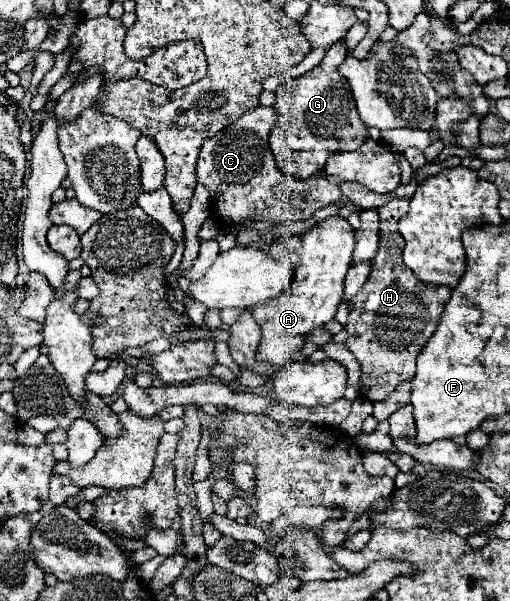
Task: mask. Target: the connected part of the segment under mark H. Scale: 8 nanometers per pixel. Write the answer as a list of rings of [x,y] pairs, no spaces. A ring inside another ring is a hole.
[[[393,198],[379,208],[381,246],[371,262],[367,282],[349,302],[349,322],[345,324],[349,338],[345,340],[345,346],[361,362],[361,396],[371,402],[385,400],[401,382],[415,376],[417,356],[433,336],[441,312],[451,298],[451,288],[427,288],[427,284],[419,284],[415,274],[401,260],[403,242],[397,232],[397,222],[407,214],[407,208],[409,200],[405,198]],[[375,374],[383,374],[383,378],[373,378]]]

